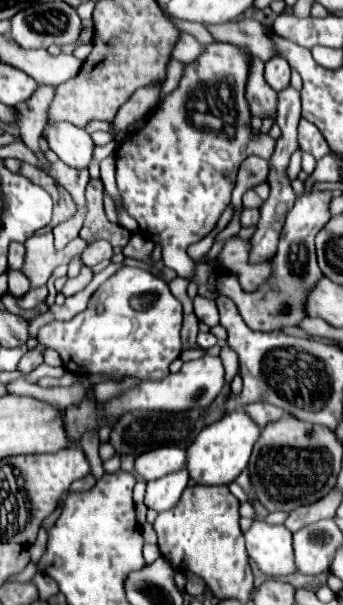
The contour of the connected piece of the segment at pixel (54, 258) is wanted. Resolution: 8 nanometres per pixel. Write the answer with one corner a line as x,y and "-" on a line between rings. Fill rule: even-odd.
46,232
42,236
32,236
26,242
26,264
24,264
22,272
30,280
32,288
40,288
48,282
48,278
56,266
69,264
72,256
82,254
86,246
88,246
88,242
84,242
78,236
64,250
56,250
52,244
52,232

